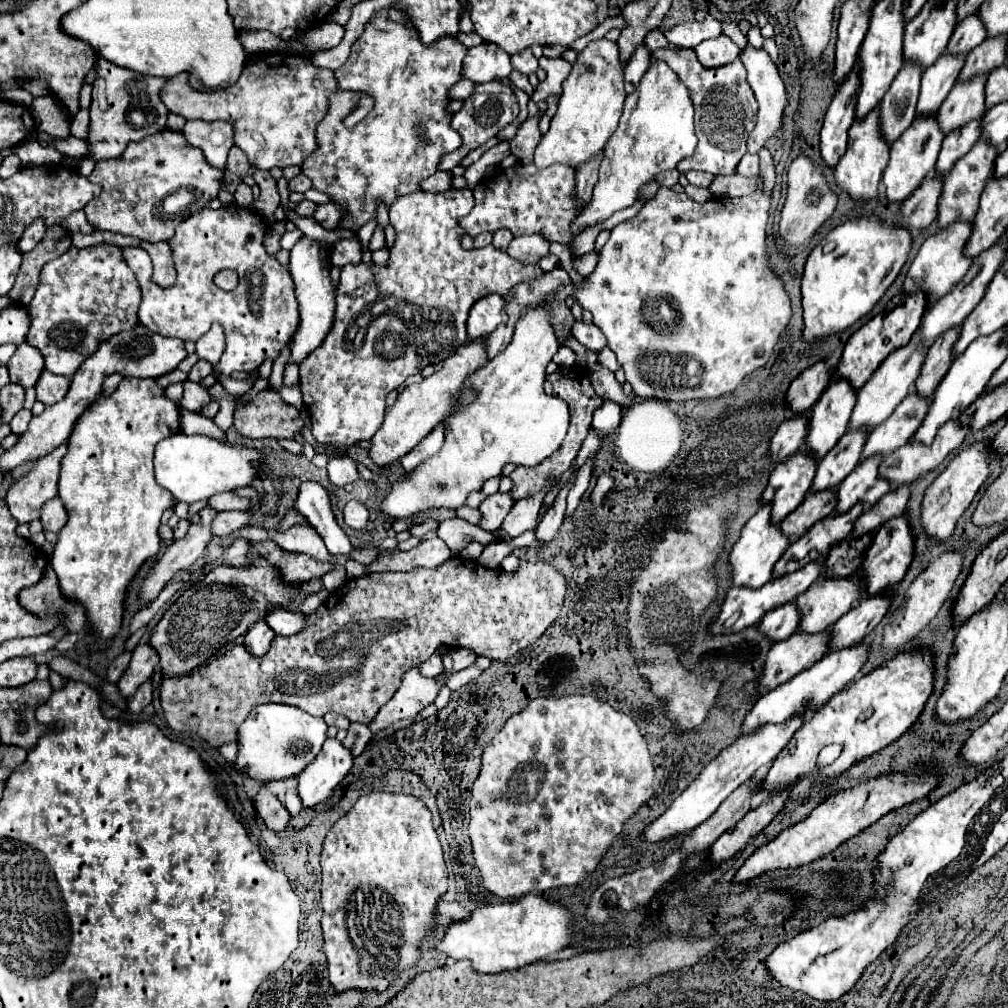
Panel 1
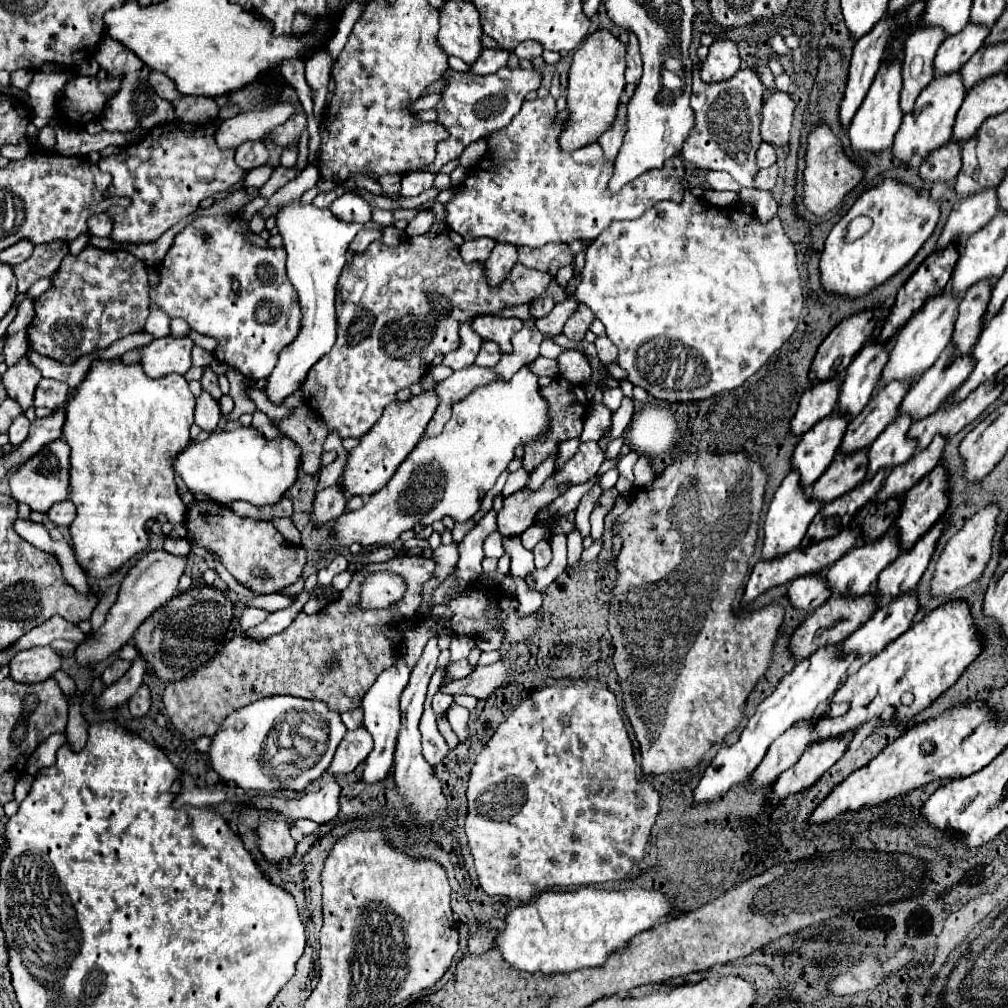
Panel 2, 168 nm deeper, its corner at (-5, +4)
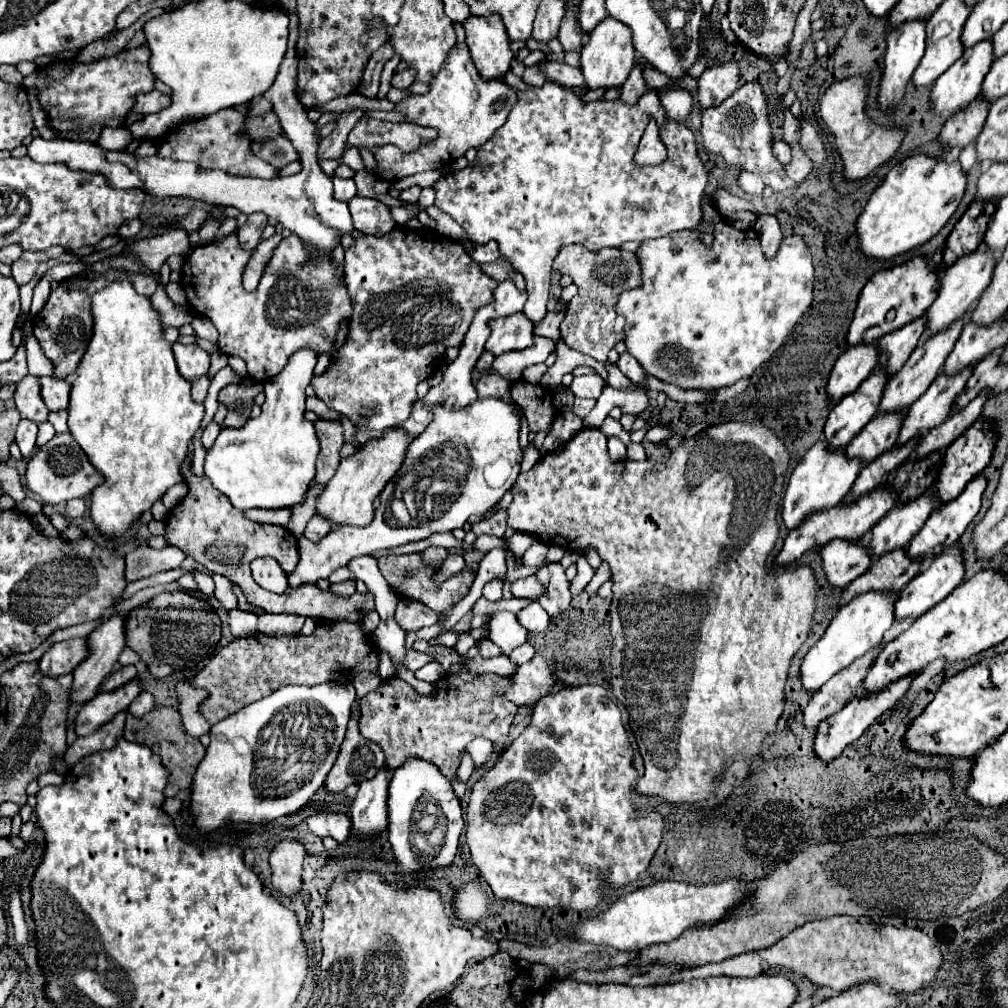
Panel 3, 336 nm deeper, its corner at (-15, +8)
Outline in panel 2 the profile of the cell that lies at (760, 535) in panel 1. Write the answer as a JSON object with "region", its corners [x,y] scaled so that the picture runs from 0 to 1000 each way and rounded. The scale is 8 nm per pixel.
{"region":[[[786,465],[782,469],[782,473],[776,477],[776,481],[772,483],[772,487],[768,489],[768,495],[760,509],[760,515],[758,515],[760,533],[758,533],[756,555],[768,555],[768,553],[780,551],[782,547],[790,545],[794,541],[794,537],[798,535],[802,521],[806,519],[808,511],[813,505],[815,505],[815,501],[812,501],[812,497],[804,497],[804,491],[800,491],[800,485],[796,485],[796,481],[792,481],[792,469],[788,469],[788,465]]]}

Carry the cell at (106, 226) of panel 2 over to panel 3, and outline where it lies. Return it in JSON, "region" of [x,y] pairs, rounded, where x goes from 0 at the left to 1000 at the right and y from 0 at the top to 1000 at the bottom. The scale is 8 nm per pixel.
{"region":[[[129,217],[129,219],[125,219],[125,221],[121,221],[119,225],[117,225],[117,233],[119,235],[135,235],[137,231],[139,231],[139,225],[141,225],[141,219],[139,217]]]}

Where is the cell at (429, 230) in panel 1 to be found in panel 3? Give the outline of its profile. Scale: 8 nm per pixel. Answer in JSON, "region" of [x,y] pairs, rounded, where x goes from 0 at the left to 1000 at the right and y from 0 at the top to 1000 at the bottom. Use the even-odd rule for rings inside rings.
{"region":[[[391,227],[379,235],[355,235],[343,249],[341,283],[349,297],[347,330],[327,364],[310,376],[310,384],[313,394],[327,406],[367,428],[399,422],[407,414],[413,382],[437,362],[444,344],[458,342],[472,309],[488,301],[488,289],[492,287],[492,279],[464,255],[456,239],[444,237],[431,227]],[[359,408],[367,408],[367,414],[361,414]]]}

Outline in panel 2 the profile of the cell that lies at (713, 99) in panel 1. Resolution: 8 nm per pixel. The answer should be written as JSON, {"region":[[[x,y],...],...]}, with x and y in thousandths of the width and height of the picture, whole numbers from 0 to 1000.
{"region":[[[734,68],[726,78],[714,82],[698,82],[694,70],[688,70],[687,86],[687,108],[688,108],[688,128],[677,146],[677,158],[692,168],[720,170],[736,186],[748,188],[748,176],[752,172],[750,150],[756,142],[754,120],[756,120],[756,96],[758,84],[746,68]]]}

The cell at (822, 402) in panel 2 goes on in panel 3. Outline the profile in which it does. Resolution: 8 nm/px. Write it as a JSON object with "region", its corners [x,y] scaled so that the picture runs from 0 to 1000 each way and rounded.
{"region":[[[847,342],[829,358],[823,376],[819,380],[819,392],[825,402],[835,394],[847,390],[857,376],[869,364],[869,344],[867,342]]]}

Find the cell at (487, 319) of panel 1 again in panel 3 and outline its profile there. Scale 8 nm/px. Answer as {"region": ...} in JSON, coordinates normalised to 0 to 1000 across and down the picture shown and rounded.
{"region":[[[510,311],[496,316],[486,316],[486,334],[482,338],[482,348],[488,352],[498,352],[502,348],[522,346],[528,342],[528,326],[530,322],[520,314],[520,311]]]}

